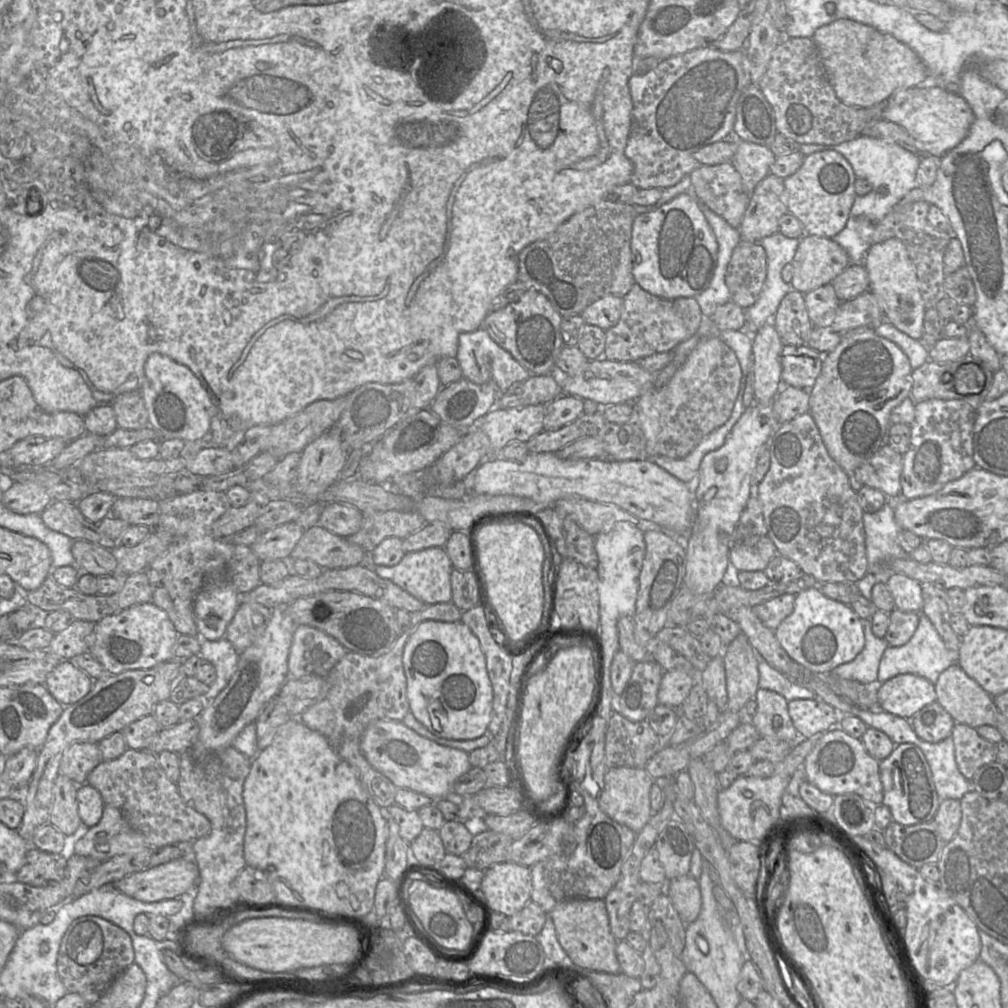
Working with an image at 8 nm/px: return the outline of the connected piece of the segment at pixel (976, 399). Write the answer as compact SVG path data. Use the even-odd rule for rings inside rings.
M969 353L963 358L952 362L935 362L929 359L912 371L913 384L910 397L915 402L930 399L964 400L977 409L991 389L993 375L994 373L982 360ZM968 363L980 366L986 376L984 388L978 394L963 395L958 393L955 388L955 373L957 369L961 365Z

